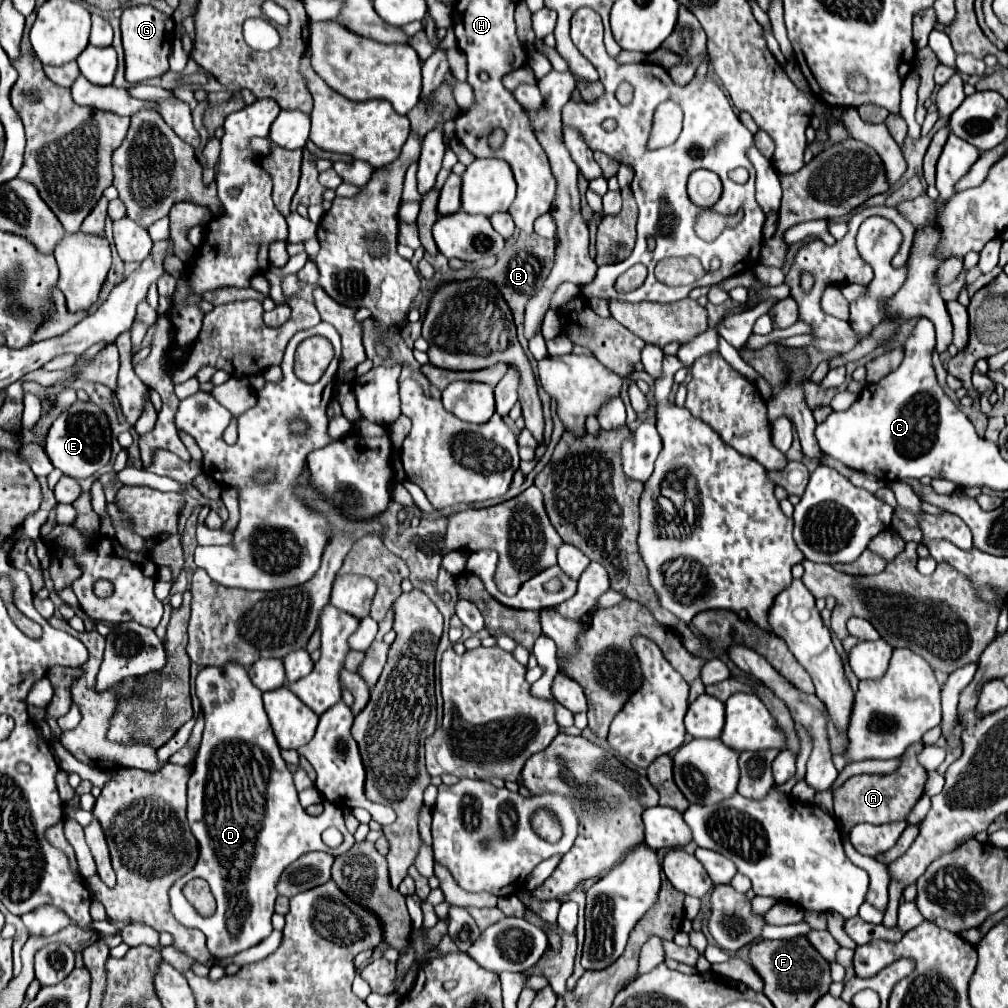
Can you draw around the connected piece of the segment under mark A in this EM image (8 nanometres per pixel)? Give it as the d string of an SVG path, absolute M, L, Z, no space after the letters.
M915 744L915 748L909 748L903 754L901 766L893 774L859 774L845 780L843 786L839 786L833 792L833 804L835 804L835 820L841 826L841 830L849 832L855 824L869 822L869 824L887 824L887 822L899 822L905 820L905 816L911 812L915 802L921 798L923 784L925 784L925 768L917 762L917 752L921 752L923 744Z

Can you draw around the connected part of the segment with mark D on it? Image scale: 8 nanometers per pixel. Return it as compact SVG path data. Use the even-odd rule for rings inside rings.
M227 664L223 668L215 668L215 666L203 668L197 676L197 696L199 696L201 708L205 712L205 730L203 730L201 748L191 766L187 820L189 820L191 832L199 844L199 858L197 858L195 868L171 886L169 898L171 898L171 914L175 916L175 920L187 928L199 928L207 936L209 954L217 960L225 960L225 958L231 958L231 956L259 944L263 938L267 938L271 934L271 930L273 930L271 916L273 916L273 906L275 906L275 898L277 898L275 884L279 880L279 874L291 862L295 862L301 854L315 852L315 850L327 852L331 856L339 856L355 844L355 838L345 828L343 812L339 806L324 800L322 814L309 816L303 810L303 806L299 804L291 772L289 772L285 760L281 758L279 744L275 740L267 712L263 708L261 690L257 690L253 686L253 682L243 666ZM329 826L339 828L345 836L345 840L339 848L327 848L321 840L323 830L327 830ZM195 876L209 882L211 892L217 900L215 914L207 916L207 918L199 916L181 894L181 888L185 886L185 882L189 882Z

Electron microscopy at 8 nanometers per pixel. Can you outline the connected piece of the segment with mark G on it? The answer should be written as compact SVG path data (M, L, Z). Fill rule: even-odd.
M131 6L123 10L121 16L121 34L123 34L123 48L125 48L125 80L129 84L139 84L143 80L163 76L169 70L169 50L173 42L175 22L171 16L163 14L153 6Z

